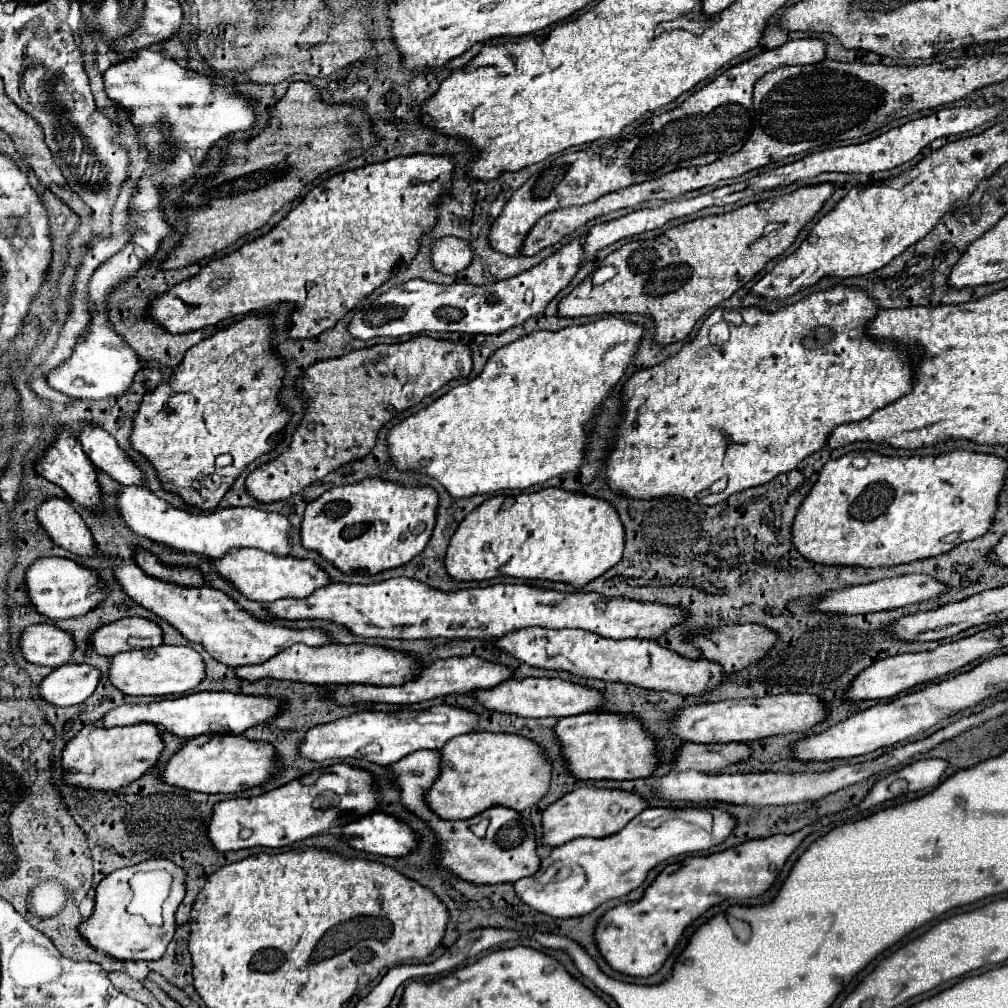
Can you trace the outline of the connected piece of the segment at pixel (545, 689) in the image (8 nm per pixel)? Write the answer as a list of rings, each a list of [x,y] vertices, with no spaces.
[[[531,677],[531,679],[507,679],[491,689],[475,689],[471,691],[471,695],[489,711],[495,713],[509,713],[509,715],[517,715],[517,717],[569,717],[575,713],[589,713],[595,711],[601,701],[603,695],[591,687],[583,687],[583,685],[575,685],[563,679],[545,679],[545,677]]]

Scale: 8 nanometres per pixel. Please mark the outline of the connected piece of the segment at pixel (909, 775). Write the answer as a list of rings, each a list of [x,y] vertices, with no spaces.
[[[919,759],[903,769],[895,771],[891,777],[901,777],[909,783],[909,791],[921,791],[935,787],[947,767],[947,761],[943,759]]]

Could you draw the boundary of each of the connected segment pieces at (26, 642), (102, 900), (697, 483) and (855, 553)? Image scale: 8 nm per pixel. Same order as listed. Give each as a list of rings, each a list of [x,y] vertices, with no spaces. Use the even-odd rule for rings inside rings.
[[[31,625],[21,633],[19,647],[29,663],[61,667],[73,655],[73,637],[55,625]]]
[[[145,861],[145,865],[149,865],[149,869],[165,869],[173,879],[171,879],[171,891],[169,891],[169,897],[165,901],[165,907],[163,907],[163,925],[161,927],[153,927],[153,925],[147,925],[143,917],[139,915],[129,915],[125,911],[127,903],[129,903],[129,893],[131,893],[131,887],[129,887],[129,869],[119,869],[111,875],[107,875],[99,885],[97,885],[97,895],[95,895],[95,909],[93,909],[93,915],[89,919],[85,919],[81,925],[79,925],[79,933],[85,937],[85,941],[103,951],[105,955],[117,959],[117,961],[157,961],[163,957],[169,941],[173,939],[173,933],[175,933],[175,911],[177,911],[177,905],[179,901],[183,899],[183,879],[185,879],[185,873],[175,867],[173,863],[167,863],[167,861]]]
[[[837,285],[829,291],[819,291],[819,293],[811,293],[807,299],[799,301],[799,303],[793,303],[789,307],[783,307],[775,313],[765,313],[757,307],[749,307],[749,309],[739,309],[741,317],[743,317],[743,323],[737,327],[737,325],[729,325],[731,329],[731,335],[729,335],[729,341],[721,347],[713,345],[709,341],[709,329],[711,329],[711,317],[703,321],[697,337],[693,341],[689,341],[687,345],[681,347],[681,351],[669,359],[665,359],[663,363],[655,365],[655,367],[649,367],[649,369],[641,369],[637,371],[635,375],[631,375],[625,385],[623,385],[623,391],[621,391],[621,403],[623,403],[623,409],[621,409],[621,421],[617,425],[617,433],[615,433],[615,443],[611,447],[611,451],[607,453],[603,465],[601,465],[601,477],[605,479],[605,483],[619,495],[627,495],[631,499],[653,499],[653,497],[683,497],[683,499],[689,499],[693,503],[699,503],[699,505],[717,505],[721,501],[725,501],[729,495],[737,493],[737,491],[743,491],[743,489],[749,489],[749,487],[755,487],[755,485],[765,485],[769,483],[773,477],[777,477],[779,473],[787,473],[791,471],[791,467],[797,467],[799,461],[803,461],[805,457],[809,457],[811,453],[823,449],[827,445],[827,437],[829,433],[843,425],[843,423],[853,423],[853,421],[861,421],[861,419],[867,419],[873,411],[897,401],[901,395],[907,395],[913,387],[913,371],[911,371],[911,363],[909,363],[909,353],[903,351],[903,349],[897,349],[893,347],[891,343],[877,343],[877,341],[871,341],[863,329],[865,325],[877,315],[879,307],[875,305],[873,299],[869,299],[861,289],[849,289],[849,287],[843,287],[843,285]],[[817,327],[829,327],[831,329],[831,341],[823,347],[817,347],[817,349],[805,349],[803,347],[803,339],[813,333]],[[727,477],[727,487],[725,491],[721,493],[715,493],[715,495],[707,495],[707,497],[701,497],[699,493],[703,489],[707,489],[709,485],[713,485],[715,481]]]
[[[963,449],[913,457],[883,457],[869,453],[869,465],[865,469],[853,467],[851,461],[853,455],[849,453],[827,461],[793,519],[791,539],[801,555],[813,563],[891,567],[947,553],[959,543],[987,533],[997,511],[997,495],[1007,475],[1007,461],[995,455],[979,455]]]

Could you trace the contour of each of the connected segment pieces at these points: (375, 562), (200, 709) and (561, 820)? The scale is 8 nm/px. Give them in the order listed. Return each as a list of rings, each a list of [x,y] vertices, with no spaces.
[[[365,479],[353,485],[341,485],[325,491],[311,501],[301,521],[301,545],[309,551],[317,551],[325,561],[335,565],[341,573],[365,571],[377,575],[385,569],[401,567],[423,551],[429,543],[437,515],[437,493],[431,487],[401,487],[397,483],[381,479]]]
[[[209,691],[209,693],[183,695],[179,699],[169,699],[169,701],[159,701],[159,703],[149,703],[149,705],[119,705],[103,717],[101,725],[103,727],[123,727],[123,725],[151,723],[159,727],[163,733],[173,733],[177,737],[197,737],[203,733],[239,735],[257,723],[269,723],[271,719],[275,719],[279,711],[281,711],[281,703],[277,699]]]
[[[579,787],[567,795],[563,795],[559,801],[549,805],[543,811],[541,817],[541,839],[539,845],[543,847],[557,847],[577,837],[609,837],[625,827],[627,821],[631,821],[635,815],[639,815],[643,809],[647,809],[647,803],[635,795],[625,791],[611,791],[611,789],[595,789],[595,787]]]

